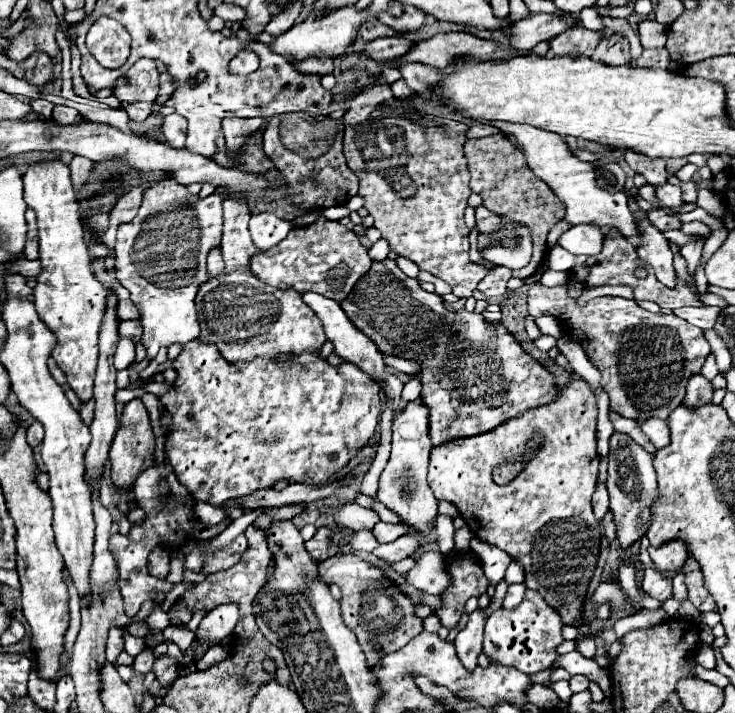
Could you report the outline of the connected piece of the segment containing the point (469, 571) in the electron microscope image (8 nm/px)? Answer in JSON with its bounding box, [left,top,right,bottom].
[435,551,489,629]

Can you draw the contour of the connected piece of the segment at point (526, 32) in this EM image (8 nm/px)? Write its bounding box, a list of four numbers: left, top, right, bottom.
[503,15,575,51]

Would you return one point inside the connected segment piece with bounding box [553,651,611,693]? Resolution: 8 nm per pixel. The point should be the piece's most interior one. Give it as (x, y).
(576, 664)

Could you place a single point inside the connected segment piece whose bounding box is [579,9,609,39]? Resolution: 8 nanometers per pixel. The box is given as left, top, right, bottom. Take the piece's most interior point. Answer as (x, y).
(591, 20)

